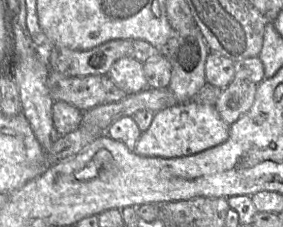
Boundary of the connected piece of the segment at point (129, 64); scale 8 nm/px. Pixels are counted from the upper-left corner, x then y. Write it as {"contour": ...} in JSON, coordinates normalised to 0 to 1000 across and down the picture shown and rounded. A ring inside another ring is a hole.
{"contour":[[[442,247],[410,264],[392,286],[378,330],[449,419],[523,388],[505,278],[470,247]]]}

